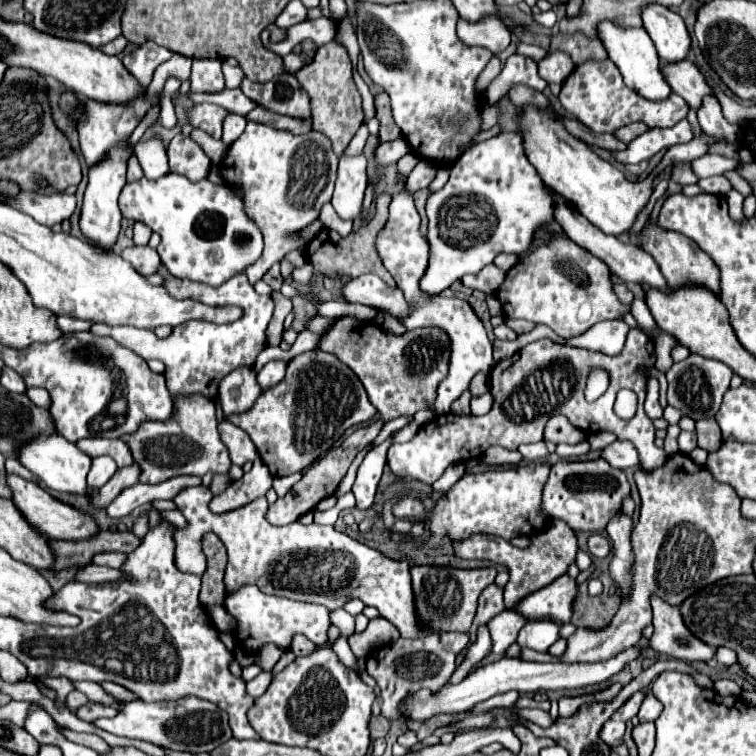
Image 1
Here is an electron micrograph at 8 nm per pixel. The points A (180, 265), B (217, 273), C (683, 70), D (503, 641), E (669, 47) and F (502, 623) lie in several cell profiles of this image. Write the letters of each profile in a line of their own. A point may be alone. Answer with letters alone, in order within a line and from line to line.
A B
C
D F
E

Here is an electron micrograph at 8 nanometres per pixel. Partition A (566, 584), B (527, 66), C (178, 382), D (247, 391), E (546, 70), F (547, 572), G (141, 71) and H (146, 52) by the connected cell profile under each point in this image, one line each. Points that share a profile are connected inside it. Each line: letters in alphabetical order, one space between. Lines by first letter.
A
B
C
D
E
F
G H

